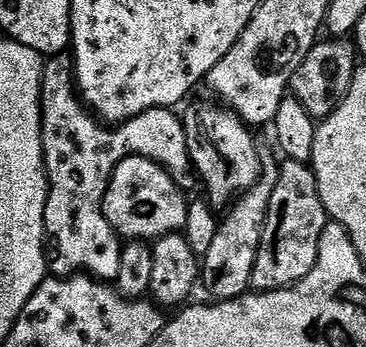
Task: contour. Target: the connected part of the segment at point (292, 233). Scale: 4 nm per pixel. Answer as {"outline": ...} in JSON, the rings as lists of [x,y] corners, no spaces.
{"outline":[[[281,161],[278,184],[270,196],[266,224],[258,248],[258,256],[252,273],[251,289],[285,290],[308,275],[318,260],[318,240],[329,224],[329,216],[320,199],[316,174],[307,162]]]}

